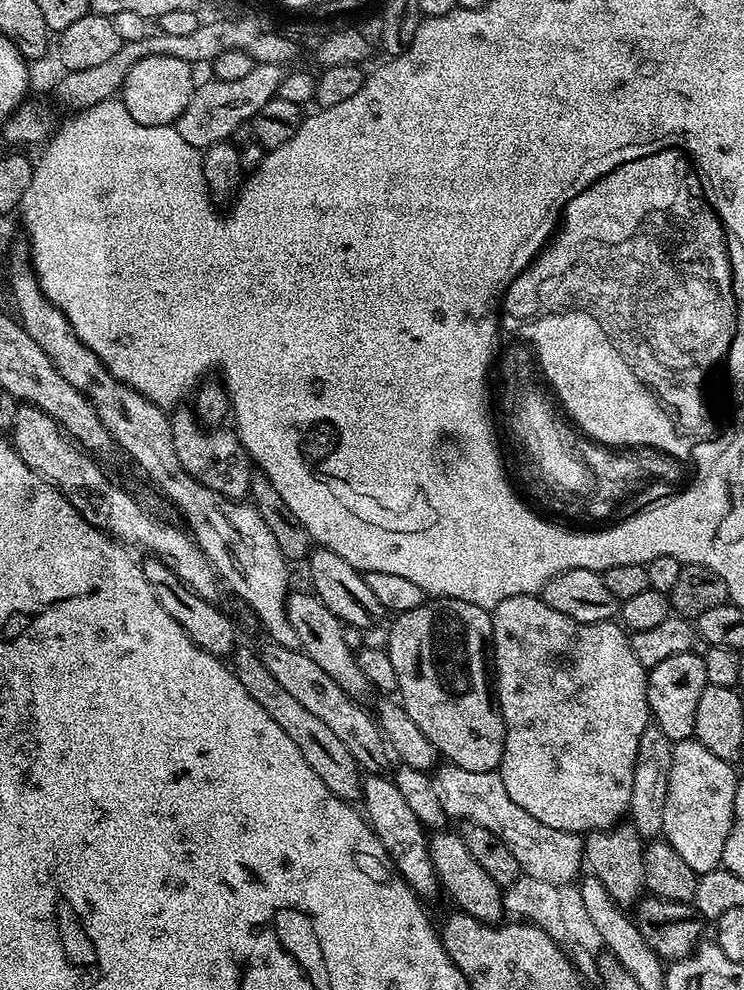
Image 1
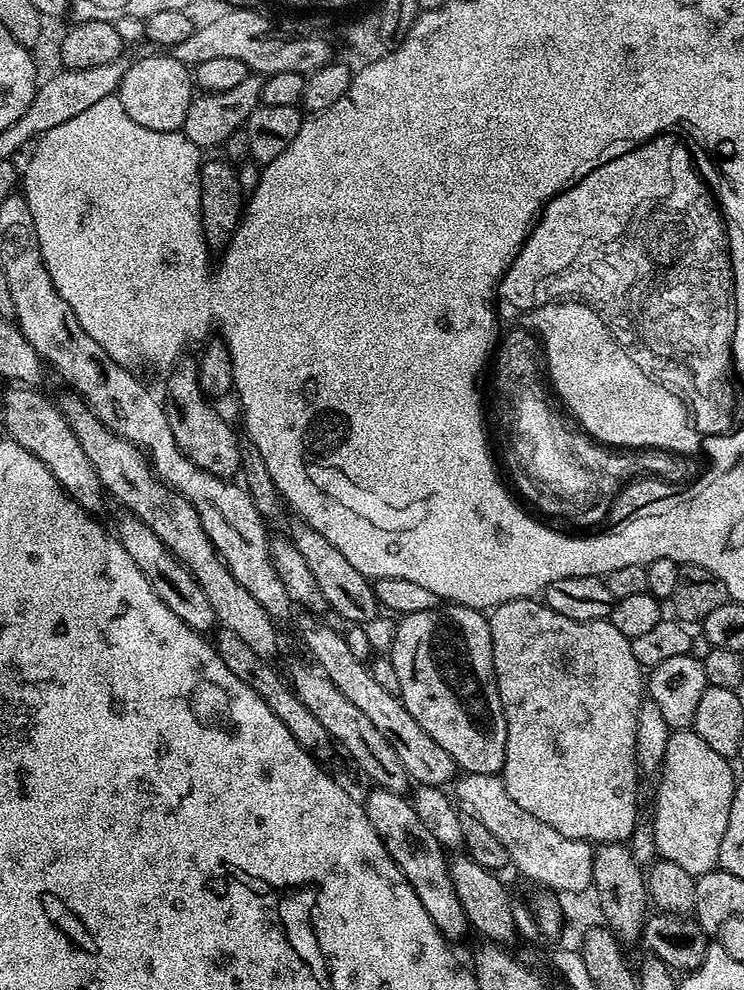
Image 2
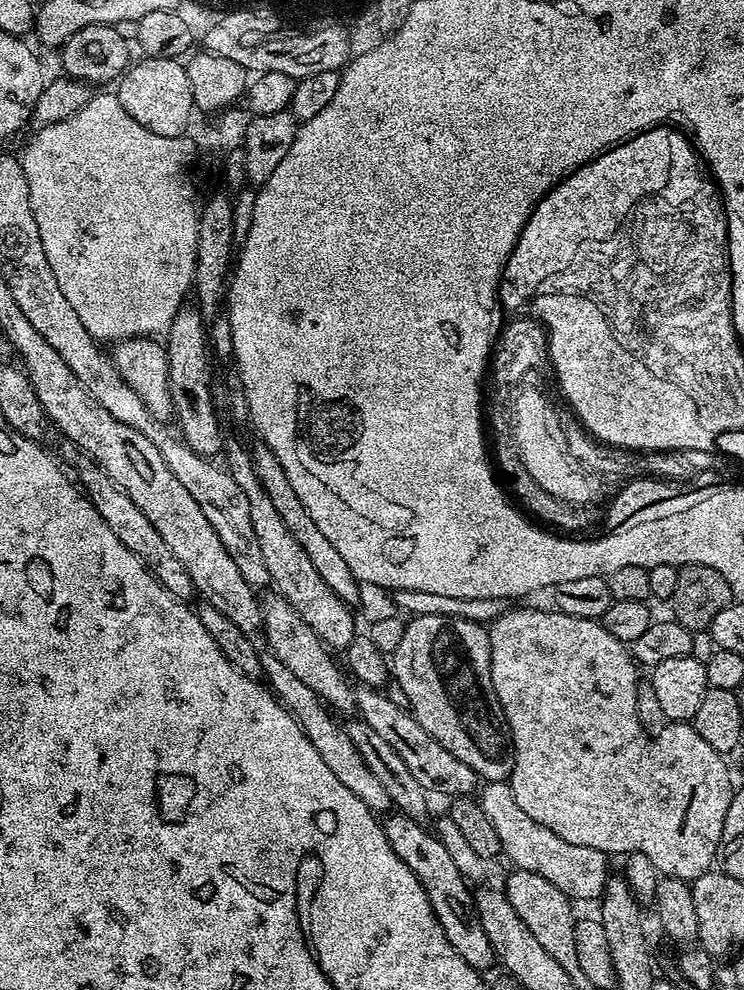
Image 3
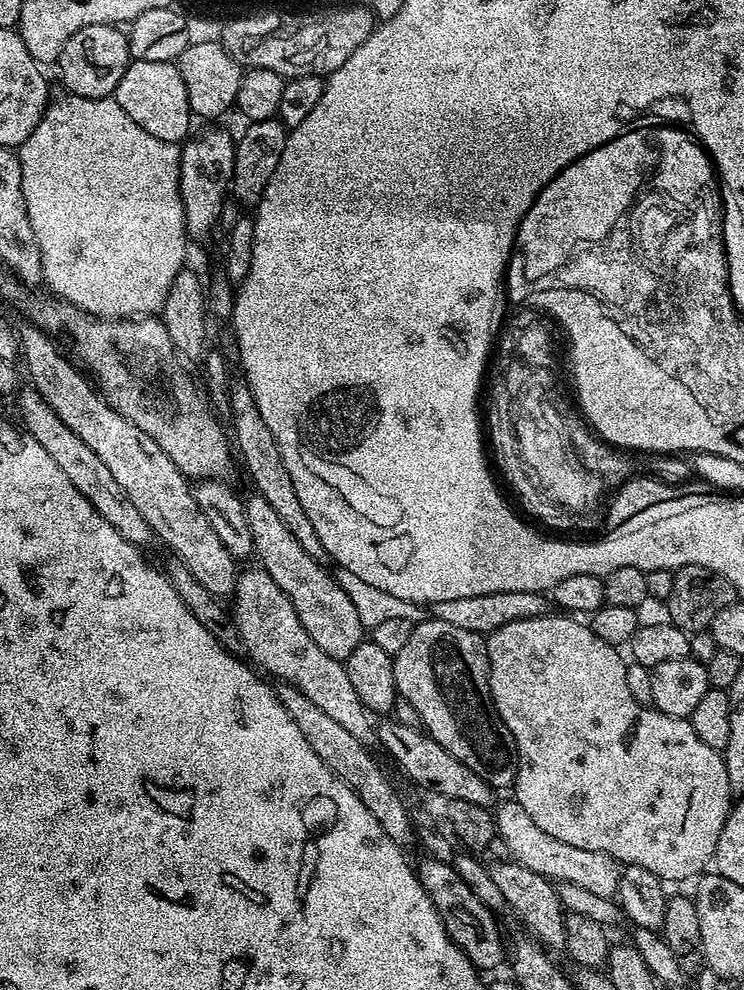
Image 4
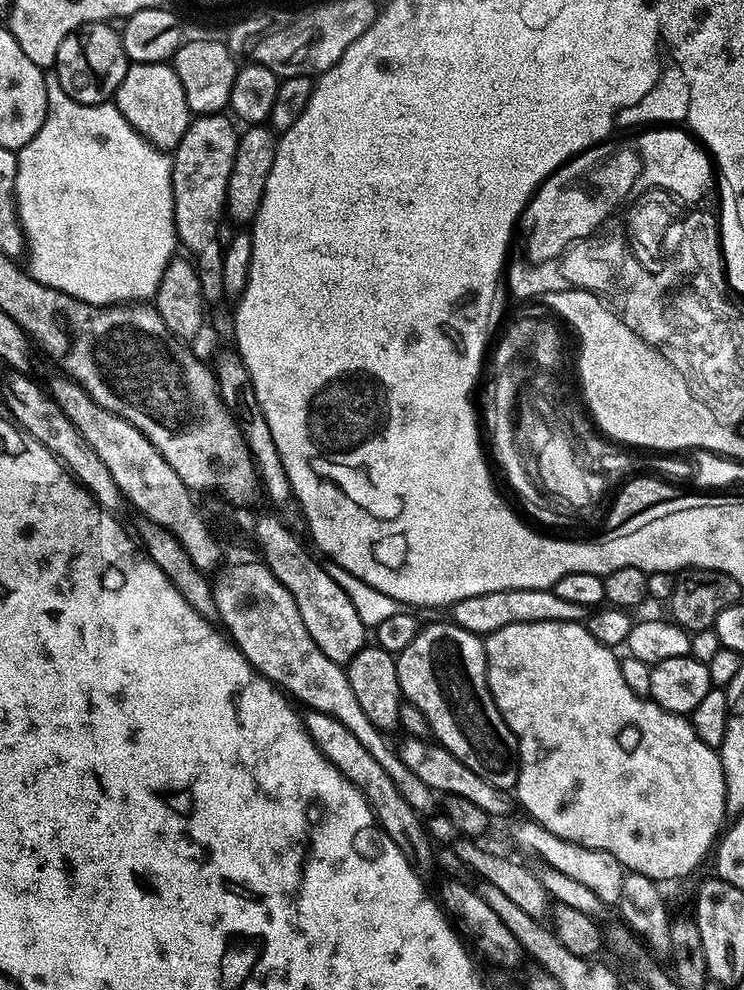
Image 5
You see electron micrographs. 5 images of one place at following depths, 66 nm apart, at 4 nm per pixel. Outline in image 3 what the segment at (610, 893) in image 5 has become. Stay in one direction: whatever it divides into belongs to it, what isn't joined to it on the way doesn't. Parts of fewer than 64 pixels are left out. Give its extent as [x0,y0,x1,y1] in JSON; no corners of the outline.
[478,780,610,902]

